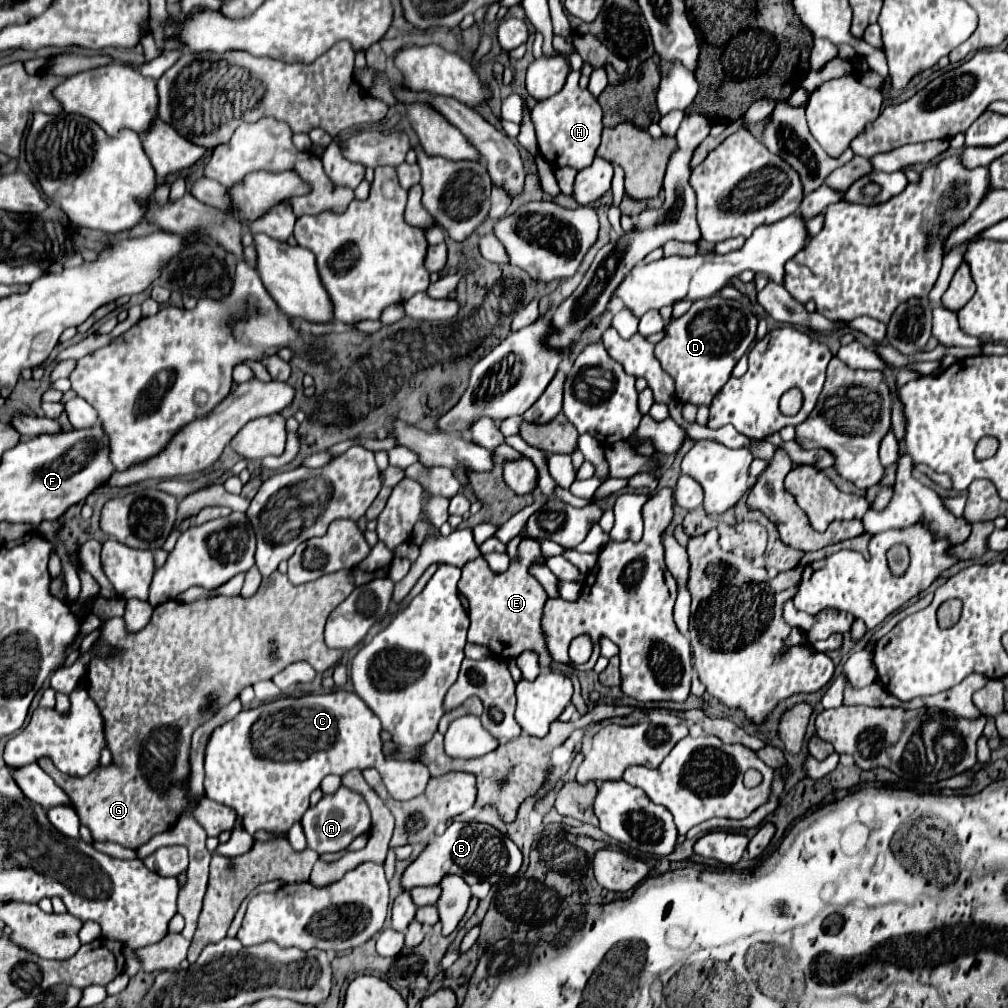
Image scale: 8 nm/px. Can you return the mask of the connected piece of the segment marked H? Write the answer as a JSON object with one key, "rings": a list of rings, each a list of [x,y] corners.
{"rings":[[[570,72],[566,86],[552,98],[540,100],[532,108],[532,120],[536,126],[536,138],[538,148],[548,164],[554,168],[558,166],[572,166],[576,170],[582,170],[592,164],[596,150],[600,146],[602,136],[602,108],[598,100],[578,86],[578,72]]]}

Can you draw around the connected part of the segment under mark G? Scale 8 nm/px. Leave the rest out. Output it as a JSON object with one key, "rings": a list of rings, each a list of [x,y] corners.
{"rings":[[[254,566],[246,572],[242,596],[218,596],[214,600],[194,604],[170,600],[154,608],[152,620],[140,632],[130,632],[123,618],[106,620],[100,640],[112,646],[114,652],[108,656],[98,656],[98,652],[92,654],[88,666],[88,692],[104,716],[106,742],[114,756],[114,764],[110,768],[90,772],[90,786],[86,786],[84,782],[76,782],[76,778],[58,772],[50,758],[42,758],[38,762],[40,768],[70,796],[70,800],[74,800],[74,810],[78,812],[80,822],[90,828],[94,840],[116,842],[138,850],[158,832],[172,828],[172,824],[176,824],[190,808],[190,792],[184,790],[184,780],[188,780],[190,774],[190,744],[194,730],[210,720],[220,706],[238,698],[246,686],[254,686],[258,680],[272,680],[292,662],[304,660],[318,674],[334,668],[342,660],[344,650],[326,648],[322,630],[328,614],[346,596],[350,596],[354,588],[356,584],[350,570],[324,574],[314,582],[292,586],[288,576],[280,572],[262,580],[258,568]]]}

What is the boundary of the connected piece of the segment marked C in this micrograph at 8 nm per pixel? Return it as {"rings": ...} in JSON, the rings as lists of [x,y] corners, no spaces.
{"rings":[[[346,690],[320,696],[310,694],[302,698],[280,698],[252,710],[242,710],[232,722],[212,732],[206,748],[204,768],[206,796],[218,804],[234,808],[244,822],[244,830],[250,834],[256,830],[268,830],[276,834],[288,832],[292,824],[302,820],[310,808],[310,794],[320,788],[328,774],[344,776],[350,770],[376,768],[388,792],[396,800],[412,800],[420,796],[430,780],[426,766],[418,764],[416,760],[402,762],[396,758],[384,758],[378,716],[374,716],[374,712],[360,700],[358,694]]]}

